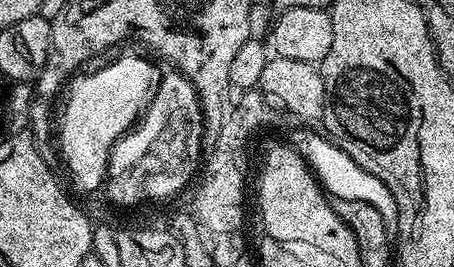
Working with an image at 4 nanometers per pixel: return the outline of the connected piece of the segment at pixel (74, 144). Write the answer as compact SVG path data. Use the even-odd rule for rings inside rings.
M128 53L125 57L114 58L109 65L93 73L81 72L71 78L66 89L68 102L64 105L64 122L58 125L58 153L64 156L82 192L92 193L100 184L100 188L105 184L113 147L141 120L142 114L154 99L162 70L155 65L155 60L152 61L136 53Z

